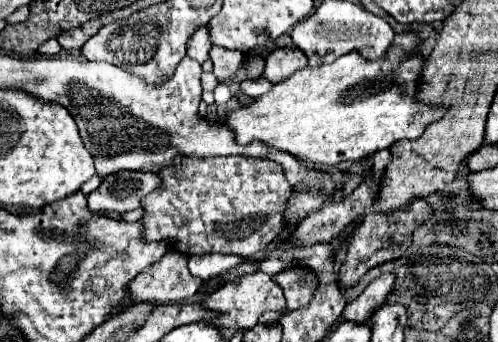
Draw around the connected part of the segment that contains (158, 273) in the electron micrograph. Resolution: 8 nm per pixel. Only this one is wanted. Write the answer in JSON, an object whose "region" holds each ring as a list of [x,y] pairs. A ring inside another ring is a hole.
{"region":[[[169,250],[157,264],[145,268],[129,284],[129,298],[125,304],[135,302],[183,302],[201,288],[203,280],[187,272],[187,256]]]}

